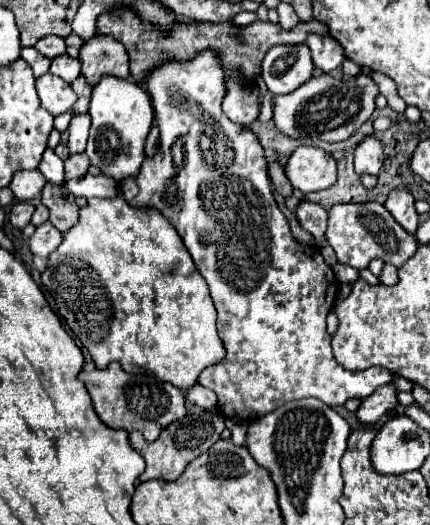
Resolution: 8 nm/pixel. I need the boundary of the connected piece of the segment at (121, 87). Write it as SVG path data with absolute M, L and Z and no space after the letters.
M114 76L102 78L92 90L92 102L88 110L92 118L90 138L86 154L94 166L98 166L106 176L122 182L128 176L136 176L144 160L144 140L152 126L152 106L150 96L132 80L122 80Z

